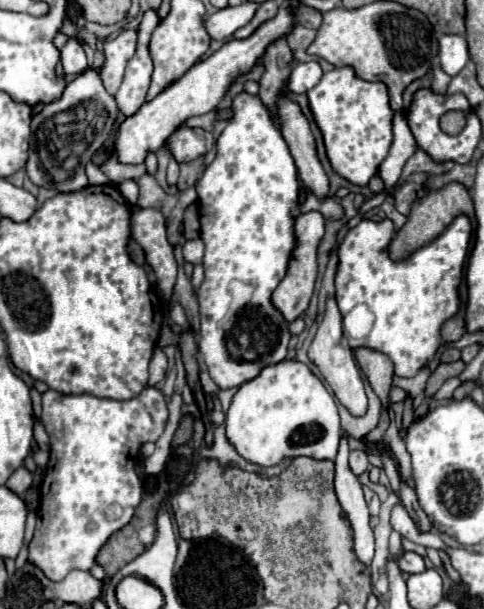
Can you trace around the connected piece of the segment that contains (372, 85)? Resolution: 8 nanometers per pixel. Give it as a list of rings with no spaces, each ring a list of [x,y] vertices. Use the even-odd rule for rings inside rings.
[[[351,66],[333,68],[307,92],[313,118],[325,138],[325,148],[333,170],[351,184],[365,186],[385,160],[393,142],[393,108],[383,82],[357,78]]]

